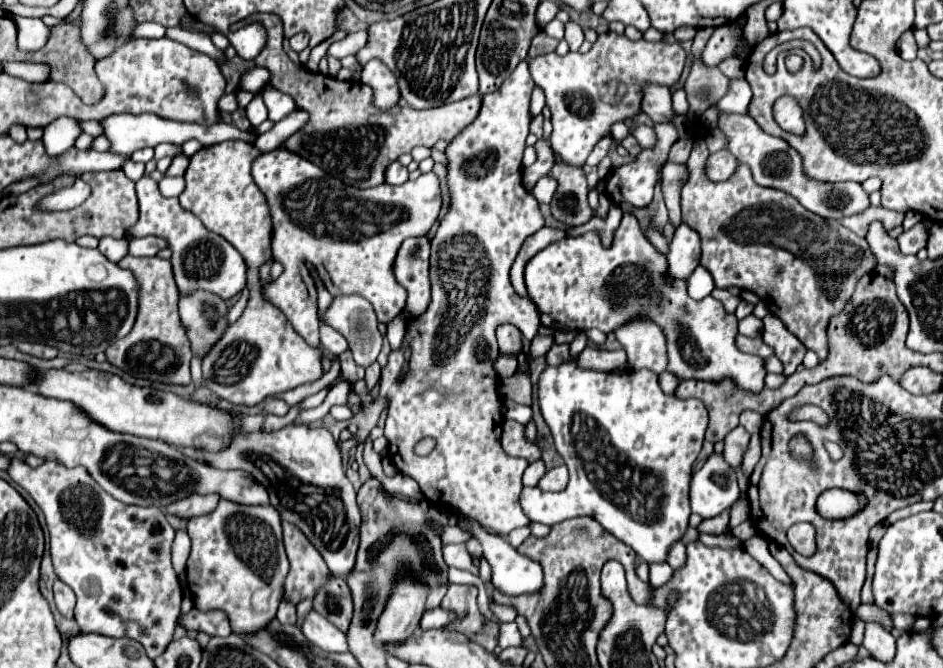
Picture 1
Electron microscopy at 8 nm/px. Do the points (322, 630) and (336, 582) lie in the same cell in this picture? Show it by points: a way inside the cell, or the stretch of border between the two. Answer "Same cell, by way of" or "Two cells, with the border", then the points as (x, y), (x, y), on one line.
Two cells, with the border (313, 610), (322, 615), (327, 621), (330, 621), (337, 629), (346, 633)

